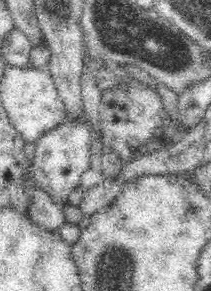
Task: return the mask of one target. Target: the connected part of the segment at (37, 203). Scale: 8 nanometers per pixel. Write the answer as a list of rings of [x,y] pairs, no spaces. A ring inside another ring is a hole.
[[[36,186],[30,192],[32,203],[28,208],[28,216],[35,221],[41,229],[49,232],[59,233],[59,228],[67,222],[63,210],[64,205],[56,203],[41,187]]]

